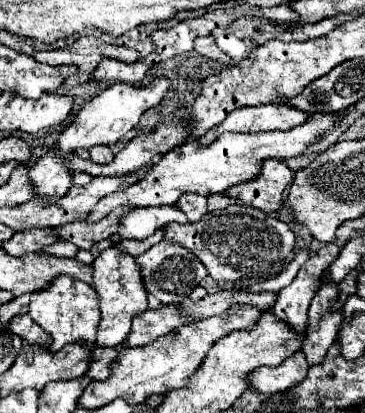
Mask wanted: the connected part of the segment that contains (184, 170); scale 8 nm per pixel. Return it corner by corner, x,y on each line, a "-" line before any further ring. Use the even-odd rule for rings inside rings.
319,113
317,117
311,117
297,129
279,131
279,133
223,133
215,143
211,145
199,145
199,141
187,141
157,161
151,171
137,183
133,183
127,191
117,191
107,195
99,205
95,205
95,211
91,211
91,221
99,221
99,217
105,217
117,207
123,205
137,205
137,207
151,207
151,205
171,205
177,203
179,195
185,191
193,191
199,195
211,195
211,193
223,193
225,189
255,179
259,175
259,165
265,159
287,159
297,157
305,153
305,149
317,141
323,133
327,133
337,121
341,113

